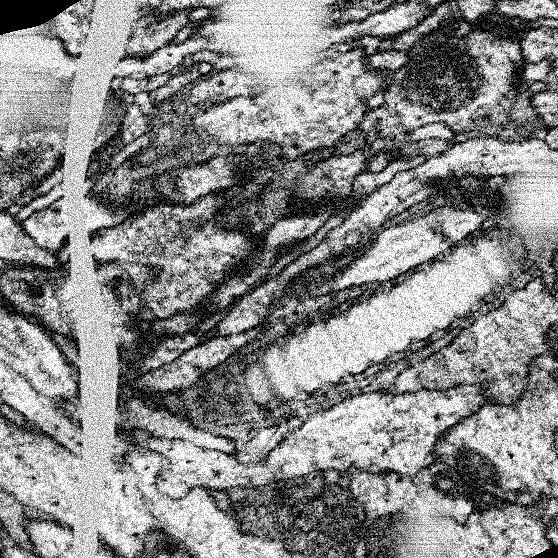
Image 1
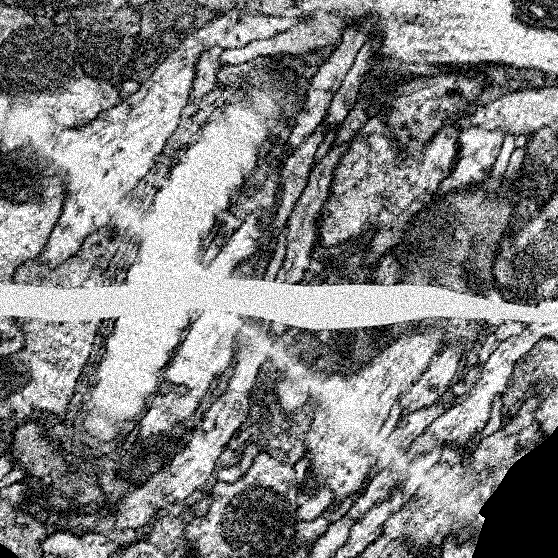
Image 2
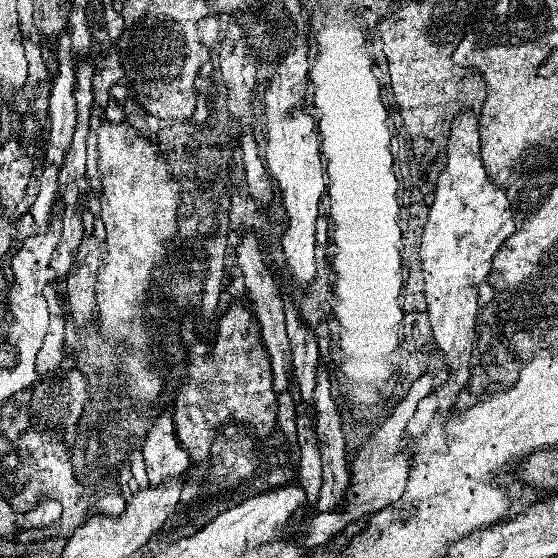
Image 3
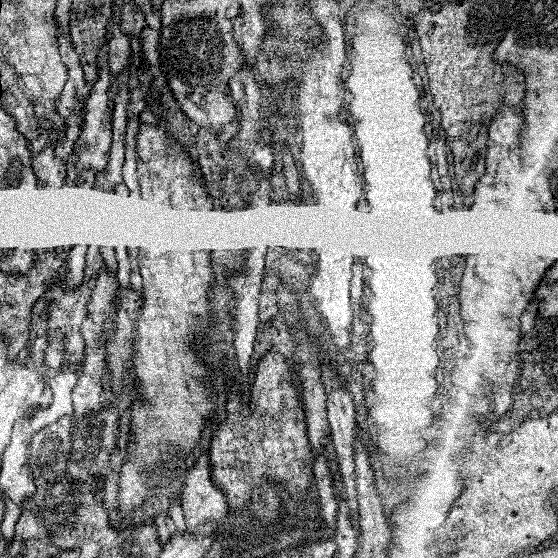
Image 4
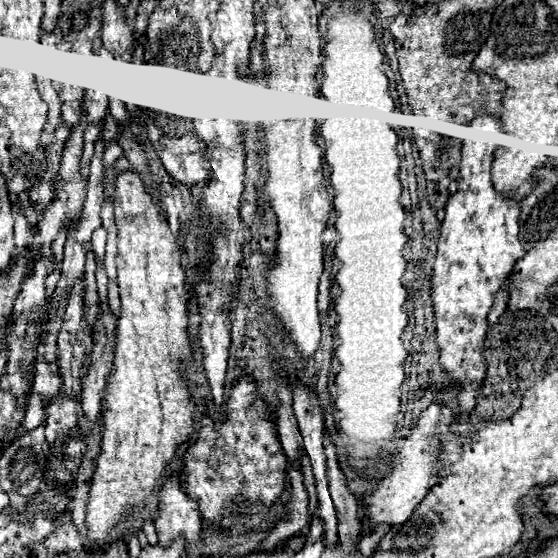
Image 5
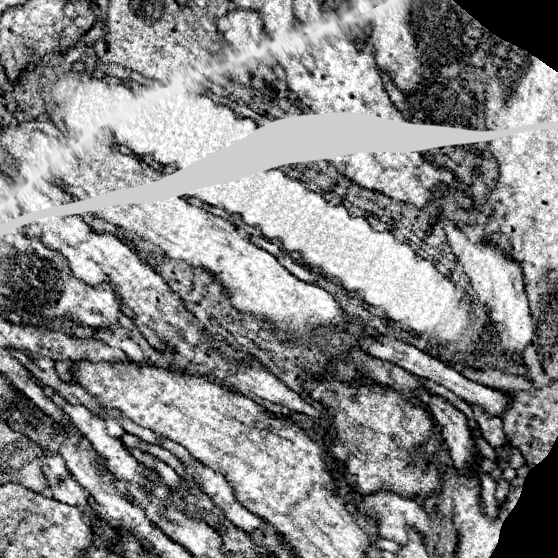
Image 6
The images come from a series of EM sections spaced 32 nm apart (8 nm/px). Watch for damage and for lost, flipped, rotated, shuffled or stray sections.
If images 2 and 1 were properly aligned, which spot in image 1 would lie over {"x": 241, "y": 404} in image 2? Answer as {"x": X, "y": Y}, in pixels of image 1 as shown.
{"x": 395, "y": 186}

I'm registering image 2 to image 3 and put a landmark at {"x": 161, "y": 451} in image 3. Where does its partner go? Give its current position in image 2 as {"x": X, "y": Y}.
{"x": 478, "y": 152}

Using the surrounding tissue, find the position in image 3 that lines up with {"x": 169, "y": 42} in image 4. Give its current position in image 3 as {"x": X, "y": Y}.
{"x": 132, "y": 42}

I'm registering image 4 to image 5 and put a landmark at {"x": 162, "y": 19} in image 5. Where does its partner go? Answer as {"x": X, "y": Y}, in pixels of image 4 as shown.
{"x": 175, "y": 4}

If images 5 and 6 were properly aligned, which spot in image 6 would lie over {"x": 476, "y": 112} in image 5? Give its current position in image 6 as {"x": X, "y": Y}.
{"x": 222, "y": 30}

